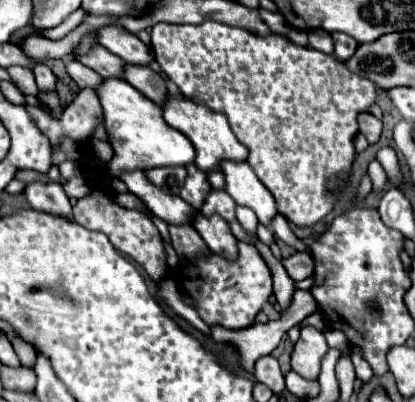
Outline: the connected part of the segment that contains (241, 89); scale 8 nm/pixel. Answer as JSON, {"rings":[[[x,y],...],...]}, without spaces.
{"rings":[[[203,21],[201,25],[159,23],[151,31],[151,49],[155,61],[185,97],[227,115],[237,139],[249,149],[247,163],[271,191],[277,211],[289,223],[311,227],[331,213],[337,193],[347,185],[351,175],[355,159],[353,139],[359,131],[357,115],[375,103],[375,85],[371,81],[353,73],[333,55],[299,47],[283,35],[257,37],[247,29],[217,21]]]}

